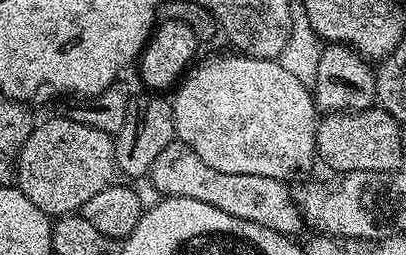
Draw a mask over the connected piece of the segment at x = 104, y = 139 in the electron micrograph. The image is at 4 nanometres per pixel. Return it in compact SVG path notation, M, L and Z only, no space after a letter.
M69 116L54 117L51 121L39 120L34 126L32 135L28 135L28 143L16 155L16 187L40 211L57 219L67 215L77 214L104 187L115 184L116 162L114 160L114 137L104 131L96 131L96 127L84 127L84 123L76 123Z

